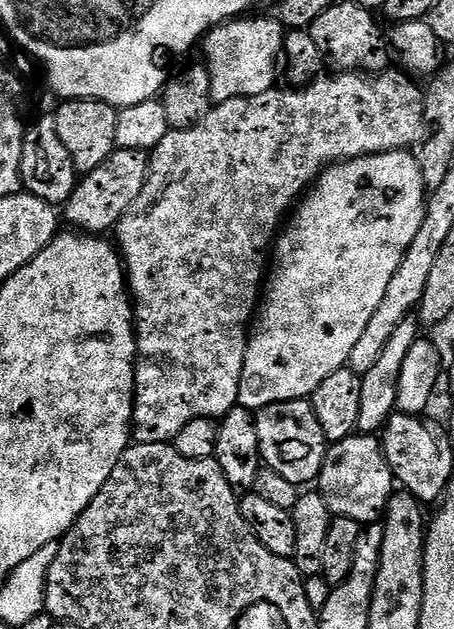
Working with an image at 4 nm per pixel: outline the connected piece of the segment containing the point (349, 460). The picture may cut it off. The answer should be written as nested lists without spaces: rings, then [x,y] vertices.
[[[354,434],[330,443],[315,488],[334,516],[355,518],[362,526],[378,523],[395,491],[393,471],[383,454],[380,439],[373,434]]]

